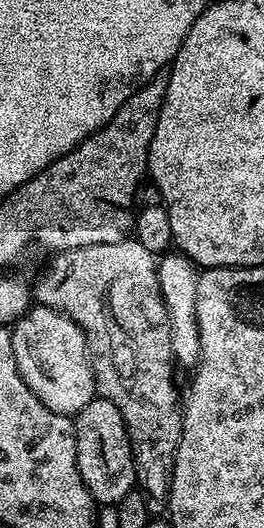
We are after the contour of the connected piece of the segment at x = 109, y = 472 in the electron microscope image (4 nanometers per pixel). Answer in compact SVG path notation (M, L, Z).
M95 396L75 416L75 452L79 476L87 484L94 503L116 507L123 496L127 496L137 486L137 473L133 463L133 449L123 424L123 416L111 400Z

